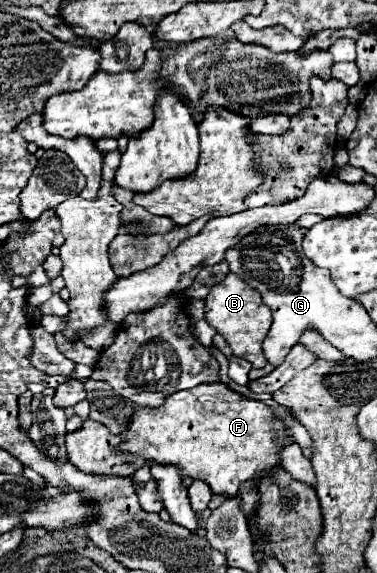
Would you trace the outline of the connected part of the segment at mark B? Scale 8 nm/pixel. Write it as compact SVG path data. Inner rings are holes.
M230 272L206 296L206 310L204 312L206 312L206 322L226 338L234 356L248 360L254 368L266 366L266 358L262 354L262 342L270 330L272 312L262 302L262 296L258 290L250 288L242 278L238 278L236 274Z

